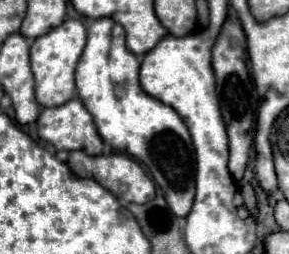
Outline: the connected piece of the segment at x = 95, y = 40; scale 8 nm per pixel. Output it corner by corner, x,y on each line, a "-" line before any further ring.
111,18
95,20
87,30
87,46
77,62
75,84
81,102
95,118
99,136
111,148
141,160
165,194
175,216
187,216
195,196
195,148
179,114
145,94
139,84
139,60
125,46
125,30

